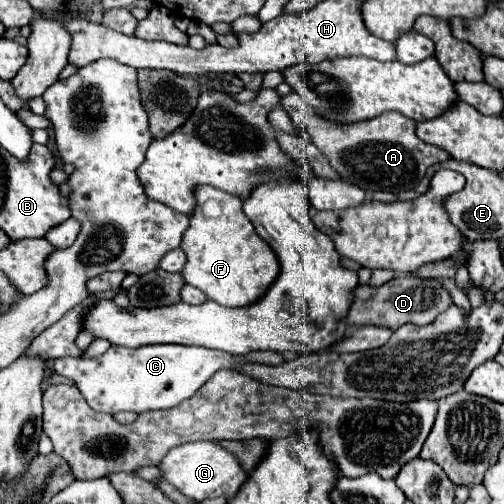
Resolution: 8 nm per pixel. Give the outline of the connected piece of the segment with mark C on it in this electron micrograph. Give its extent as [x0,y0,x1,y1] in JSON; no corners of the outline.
[54,344,284,412]

